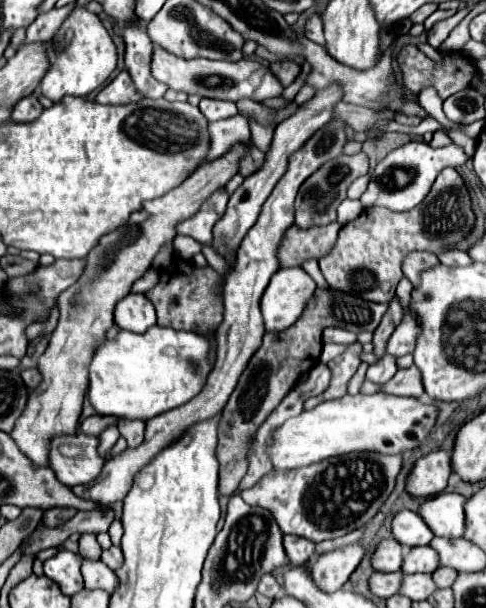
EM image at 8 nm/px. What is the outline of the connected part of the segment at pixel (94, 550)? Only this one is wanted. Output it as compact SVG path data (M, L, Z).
M89 533L81 535L81 539L79 539L79 551L81 551L81 555L91 557L91 559L101 557L101 547L99 547L95 535L89 535Z

